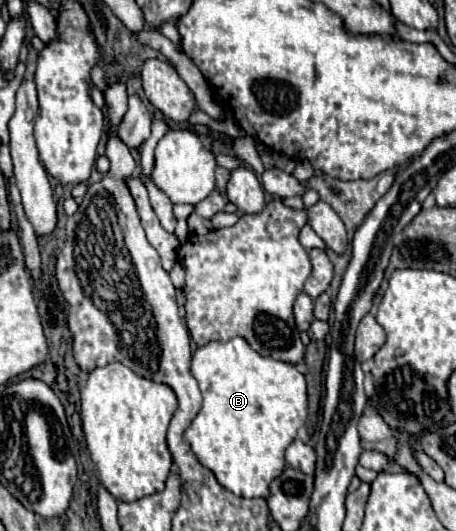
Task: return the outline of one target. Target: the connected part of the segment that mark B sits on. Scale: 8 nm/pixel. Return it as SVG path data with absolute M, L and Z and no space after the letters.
M240 337L226 343L212 341L198 347L192 355L192 375L202 391L202 409L184 431L184 441L192 447L198 461L210 469L218 483L234 495L254 499L270 497L270 483L284 471L284 451L296 439L296 431L307 421L308 396L304 375L290 363L264 359Z

